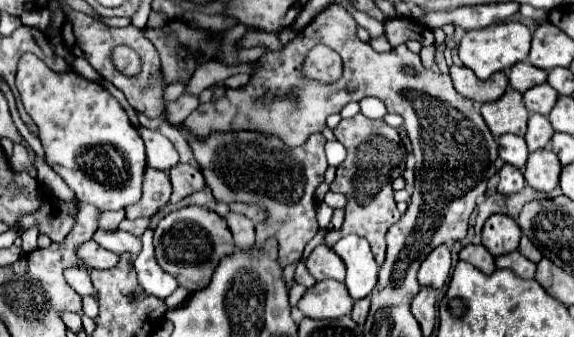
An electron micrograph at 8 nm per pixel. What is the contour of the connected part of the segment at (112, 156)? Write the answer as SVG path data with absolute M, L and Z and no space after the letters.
M26 53L26 55L22 55L22 59L20 59L20 63L18 63L16 87L18 87L18 91L20 91L20 97L22 97L22 103L24 103L26 111L28 111L28 115L36 121L36 125L38 125L38 129L40 129L40 141L42 141L42 147L44 147L44 153L46 153L46 163L66 181L66 185L76 193L76 197L78 197L80 203L90 203L90 205L98 207L100 211L116 211L116 207L124 207L124 209L126 209L128 205L134 205L136 201L140 201L140 197L142 197L142 179L144 179L144 169L146 169L144 141L142 141L142 137L138 135L138 131L130 125L128 115L126 115L126 111L120 107L120 103L118 103L100 83L86 81L86 79L78 77L74 71L64 73L64 75L54 73L54 71L50 71L36 55Z

